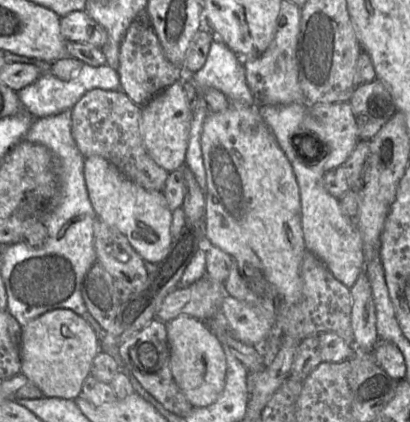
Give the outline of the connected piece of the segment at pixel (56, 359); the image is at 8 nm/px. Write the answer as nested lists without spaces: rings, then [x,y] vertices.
[[[55,309],[22,327],[21,373],[43,396],[74,400],[81,395],[82,384],[90,375],[92,362],[99,351],[98,337],[86,319],[70,309]]]

